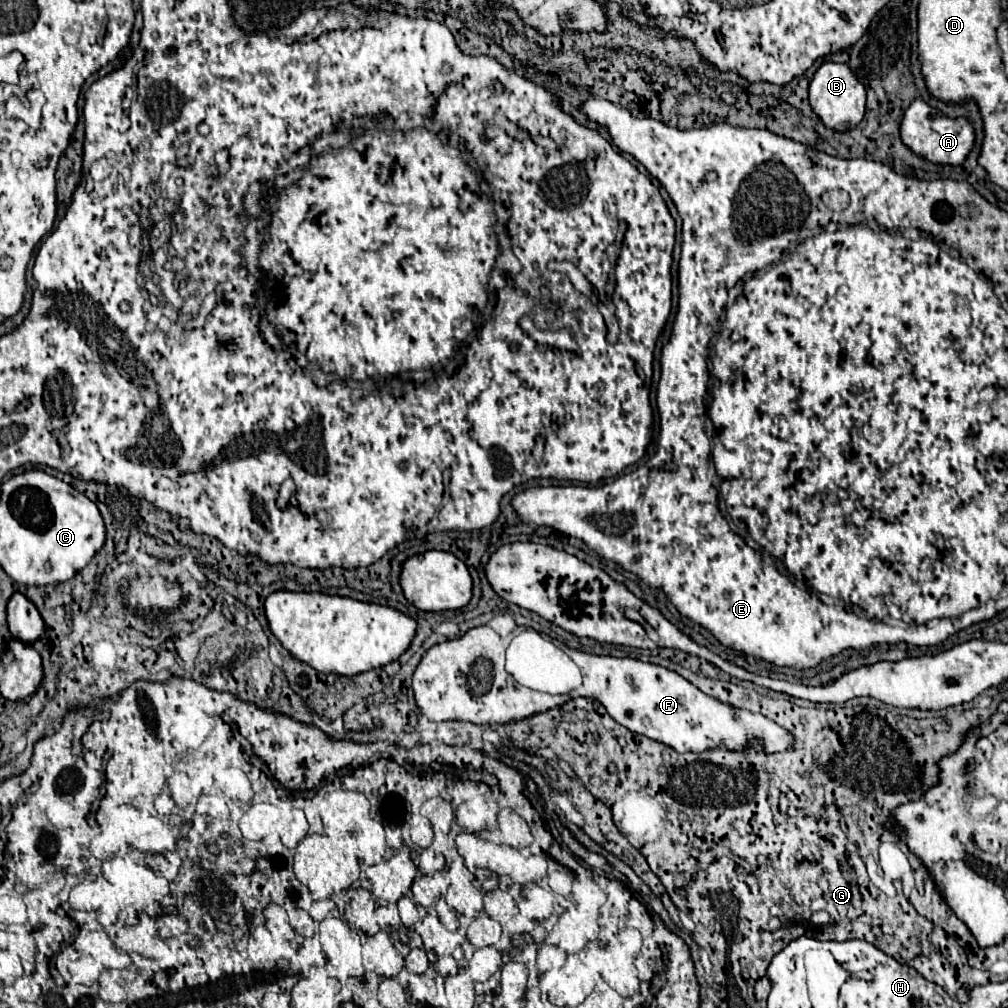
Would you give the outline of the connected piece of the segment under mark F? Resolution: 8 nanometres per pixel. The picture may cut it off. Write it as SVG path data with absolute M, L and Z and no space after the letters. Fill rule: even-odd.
M583 651L575 653L575 665L579 665L583 673L583 685L575 691L579 693L579 697L597 699L619 725L627 727L633 733L669 745L677 753L703 753L719 745L727 747L729 751L743 751L751 739L757 739L763 747L763 753L767 755L793 747L793 735L779 727L775 721L759 713L721 703L719 699L705 695L675 671L629 657L617 659L589 655Z

